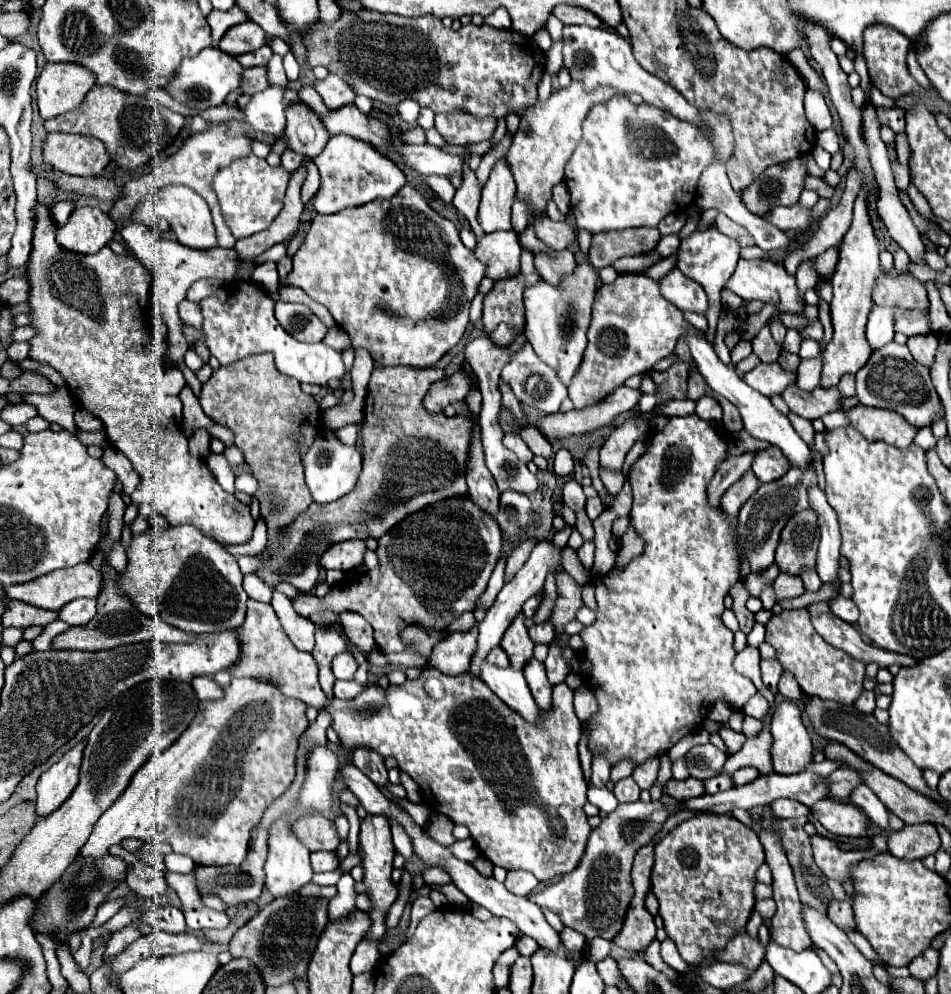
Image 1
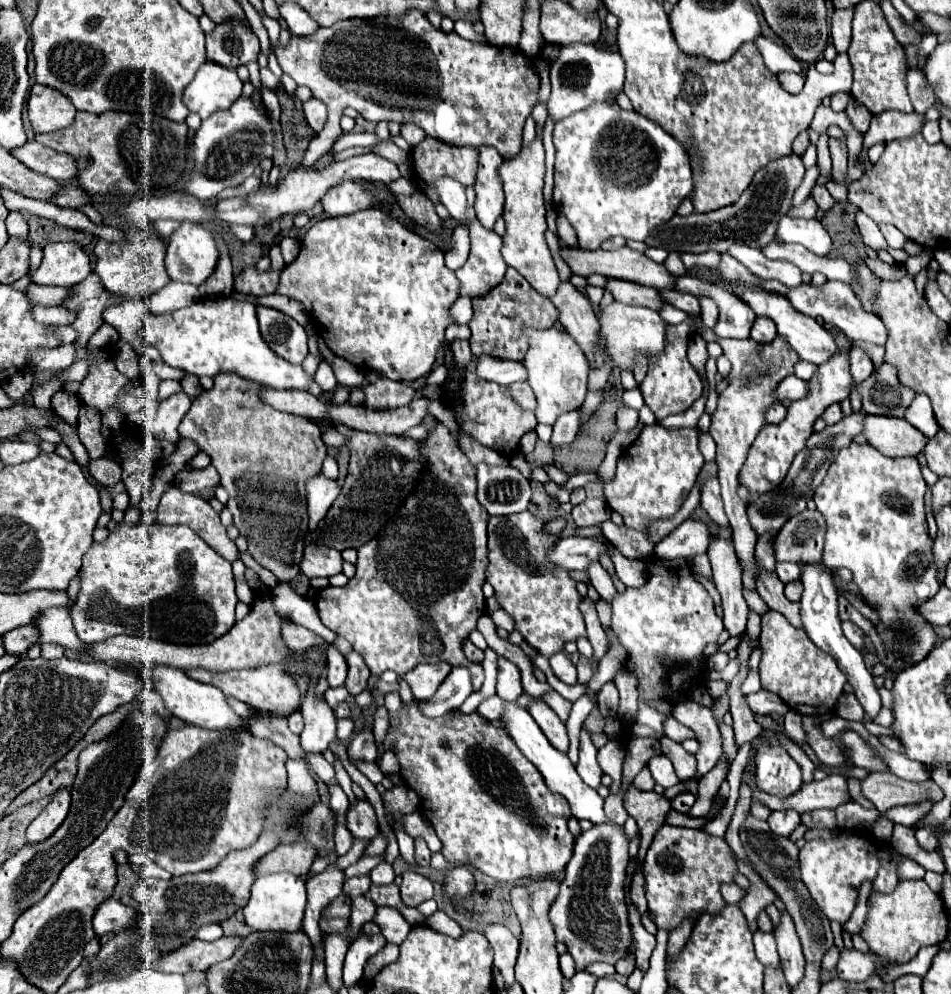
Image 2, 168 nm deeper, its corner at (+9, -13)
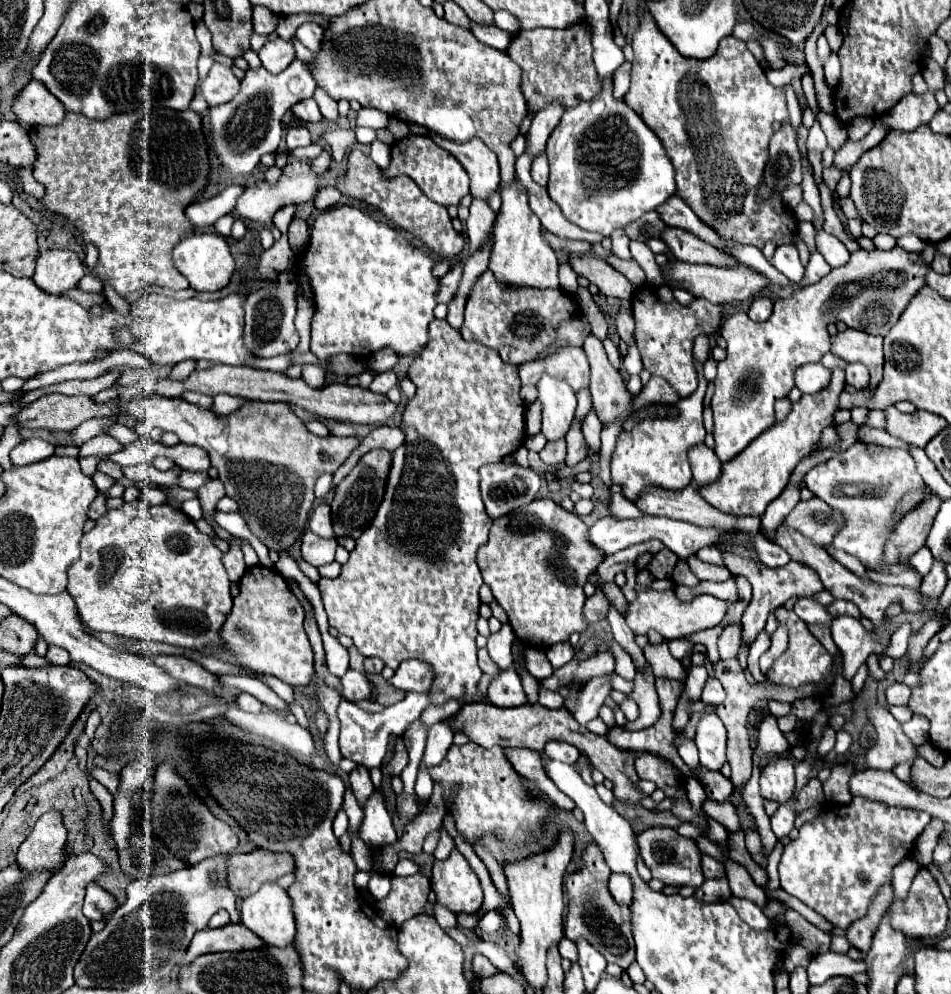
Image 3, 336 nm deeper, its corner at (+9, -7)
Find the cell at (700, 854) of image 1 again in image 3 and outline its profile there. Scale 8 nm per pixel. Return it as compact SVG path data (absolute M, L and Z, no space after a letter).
M648 828L638 834L638 846L640 846L640 856L644 864L652 870L652 876L662 880L668 886L702 886L704 876L700 868L700 856L702 852L698 850L696 842L692 838L684 838L676 834L672 828Z

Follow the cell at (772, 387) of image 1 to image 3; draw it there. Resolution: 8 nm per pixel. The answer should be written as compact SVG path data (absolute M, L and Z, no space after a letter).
M820 362L802 364L796 370L796 388L800 388L802 394L816 394L828 386L830 376L832 376L832 370L822 366Z

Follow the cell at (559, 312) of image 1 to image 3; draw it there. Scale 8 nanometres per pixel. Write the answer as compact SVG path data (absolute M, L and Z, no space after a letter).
M544 374L538 382L538 400L542 402L542 434L548 442L562 440L572 424L576 410L576 392L564 382Z

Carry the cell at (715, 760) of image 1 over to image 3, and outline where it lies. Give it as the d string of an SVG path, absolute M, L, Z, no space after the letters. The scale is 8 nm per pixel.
M706 714L698 722L696 738L700 750L700 766L706 770L720 770L726 764L726 728L716 714Z

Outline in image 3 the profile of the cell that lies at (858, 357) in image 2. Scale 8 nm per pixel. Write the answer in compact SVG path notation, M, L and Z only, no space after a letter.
M860 362L848 364L848 366L846 366L846 382L852 384L854 388L858 388L858 390L868 388L868 384L870 384L868 368L866 368L864 364L860 364Z

